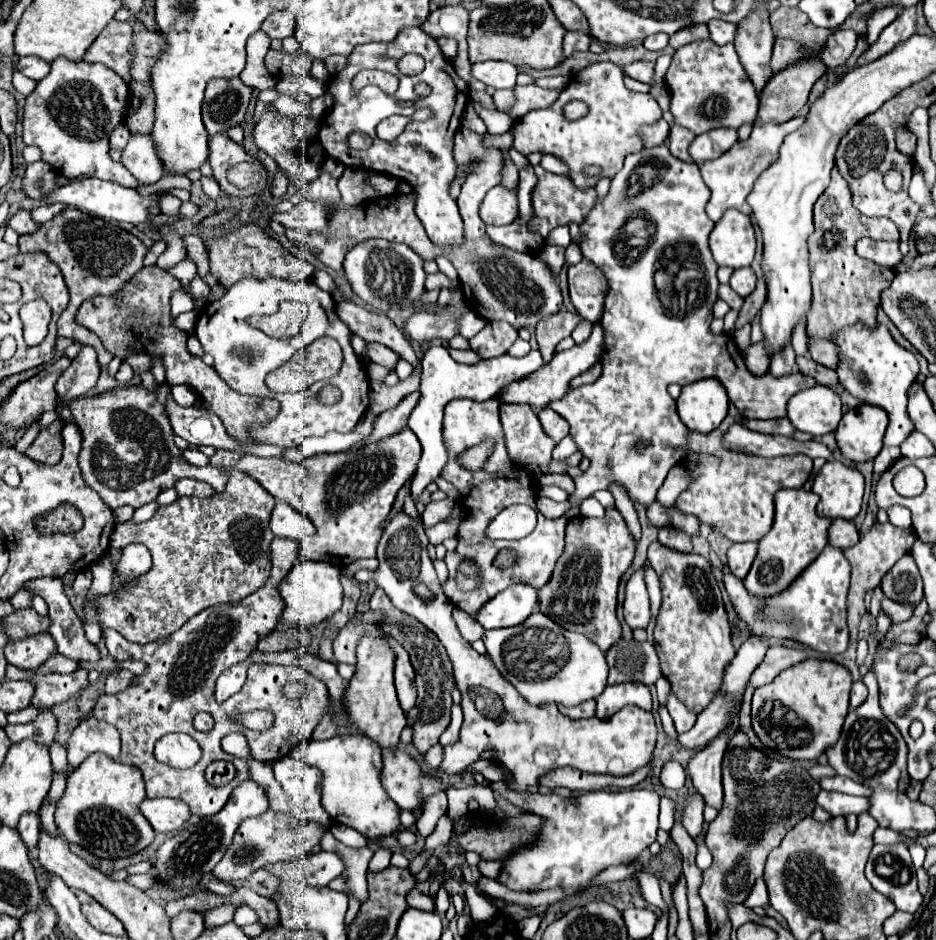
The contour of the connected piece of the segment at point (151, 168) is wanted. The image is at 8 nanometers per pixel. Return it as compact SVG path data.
M131 134L121 154L123 166L139 180L139 184L153 184L163 176L163 164L155 156L155 144L149 134Z

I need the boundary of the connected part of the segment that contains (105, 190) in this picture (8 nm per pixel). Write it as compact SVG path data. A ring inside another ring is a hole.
M83 178L83 180L75 180L71 184L67 184L67 186L55 188L53 192L43 196L43 202L47 202L47 204L63 202L67 206L75 206L81 212L87 212L87 214L97 216L97 218L105 218L109 222L141 224L141 222L151 222L151 218L147 216L147 208L151 204L157 204L159 198L157 196L141 196L133 188L125 188L121 184L111 184L111 182L95 180L95 178Z

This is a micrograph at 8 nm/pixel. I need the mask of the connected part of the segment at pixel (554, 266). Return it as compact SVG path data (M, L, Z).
M545 244L543 246L543 252L539 252L539 258L541 260L547 260L549 266L551 266L551 270L559 272L561 266L563 266L564 253L565 248L561 248L561 246Z

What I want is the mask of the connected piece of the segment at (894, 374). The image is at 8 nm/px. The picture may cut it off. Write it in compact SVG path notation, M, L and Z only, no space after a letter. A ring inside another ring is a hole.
M851 324L835 332L833 342L839 348L841 358L835 370L839 376L839 384L857 400L881 406L889 414L889 426L883 442L887 446L899 446L913 430L913 422L905 412L907 412L907 390L919 374L919 362L915 354L899 346L893 340L887 326L883 324L877 324L875 328L867 328L865 324Z

